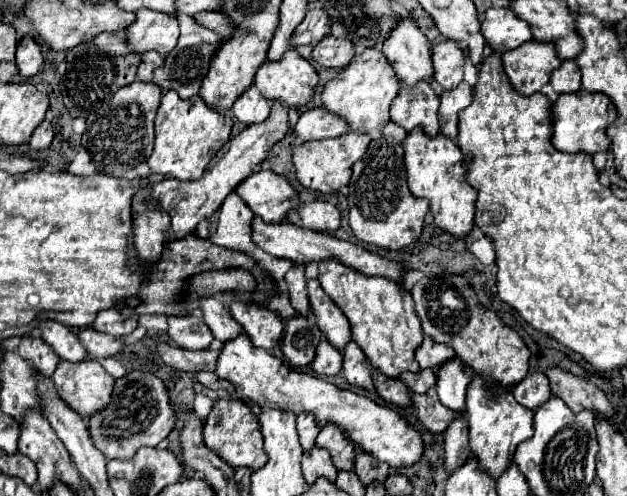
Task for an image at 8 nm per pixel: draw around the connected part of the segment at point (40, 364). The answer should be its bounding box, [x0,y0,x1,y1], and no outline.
[18,335,60,377]

